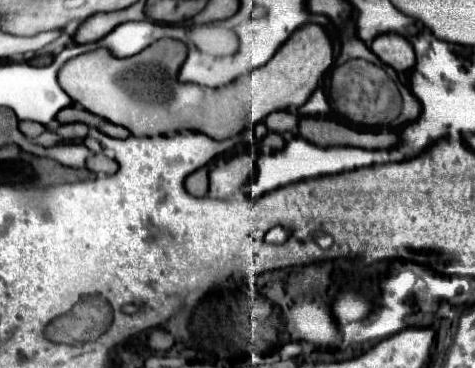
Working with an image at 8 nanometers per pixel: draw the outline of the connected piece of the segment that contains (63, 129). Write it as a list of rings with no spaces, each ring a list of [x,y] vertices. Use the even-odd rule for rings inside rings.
[[[73,122],[73,124],[61,124],[57,128],[57,134],[65,140],[83,140],[87,136],[89,128],[87,124],[81,124],[81,122]]]

